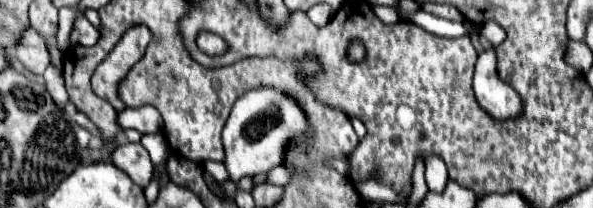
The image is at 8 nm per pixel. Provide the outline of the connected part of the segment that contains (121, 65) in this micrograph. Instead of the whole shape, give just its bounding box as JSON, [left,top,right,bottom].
[93,25,151,112]

